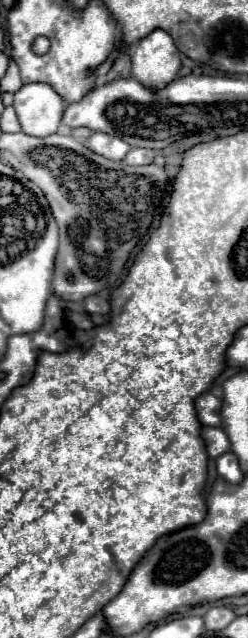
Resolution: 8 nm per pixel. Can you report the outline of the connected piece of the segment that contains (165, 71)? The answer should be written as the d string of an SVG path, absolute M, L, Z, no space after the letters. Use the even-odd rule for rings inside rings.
M157 29L131 51L131 75L147 89L163 89L181 69L179 51L169 33Z

